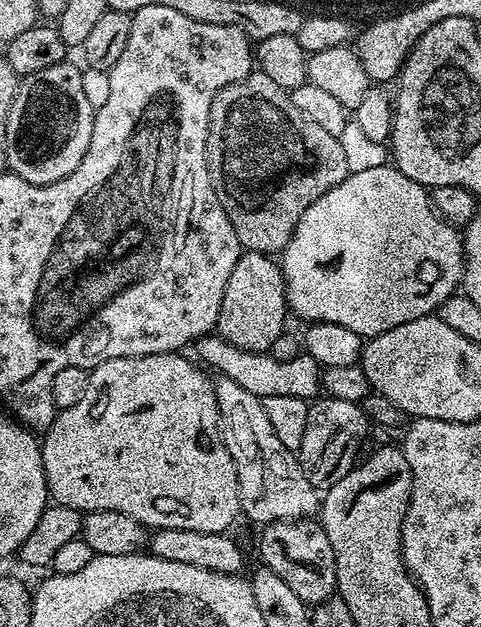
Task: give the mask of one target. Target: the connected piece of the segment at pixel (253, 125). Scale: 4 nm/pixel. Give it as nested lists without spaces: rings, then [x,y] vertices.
[[[259,70],[250,72],[247,78],[243,78],[239,82],[231,82],[231,86],[223,86],[223,90],[219,90],[219,94],[215,94],[215,98],[211,102],[211,116],[207,122],[205,157],[207,158],[207,170],[211,174],[211,186],[215,186],[215,194],[219,198],[223,210],[227,214],[227,218],[231,218],[231,226],[235,226],[235,238],[239,238],[242,249],[246,252],[279,254],[292,238],[295,226],[299,222],[299,218],[303,216],[303,210],[307,210],[307,206],[311,206],[311,202],[323,198],[323,194],[327,194],[327,190],[339,186],[339,182],[346,180],[350,174],[340,139],[327,134],[327,130],[322,130],[320,126],[315,126],[315,122],[307,122],[307,118],[303,118],[303,114],[299,114],[299,110],[295,110],[289,92],[275,86],[275,82],[271,82],[271,78],[267,78],[267,74],[263,74]]]

